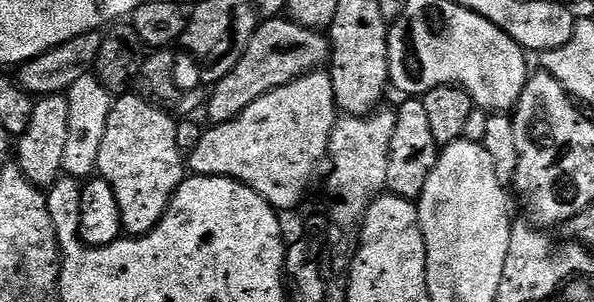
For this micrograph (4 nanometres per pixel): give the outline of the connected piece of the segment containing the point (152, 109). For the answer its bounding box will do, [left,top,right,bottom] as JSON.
[97,95,185,237]

